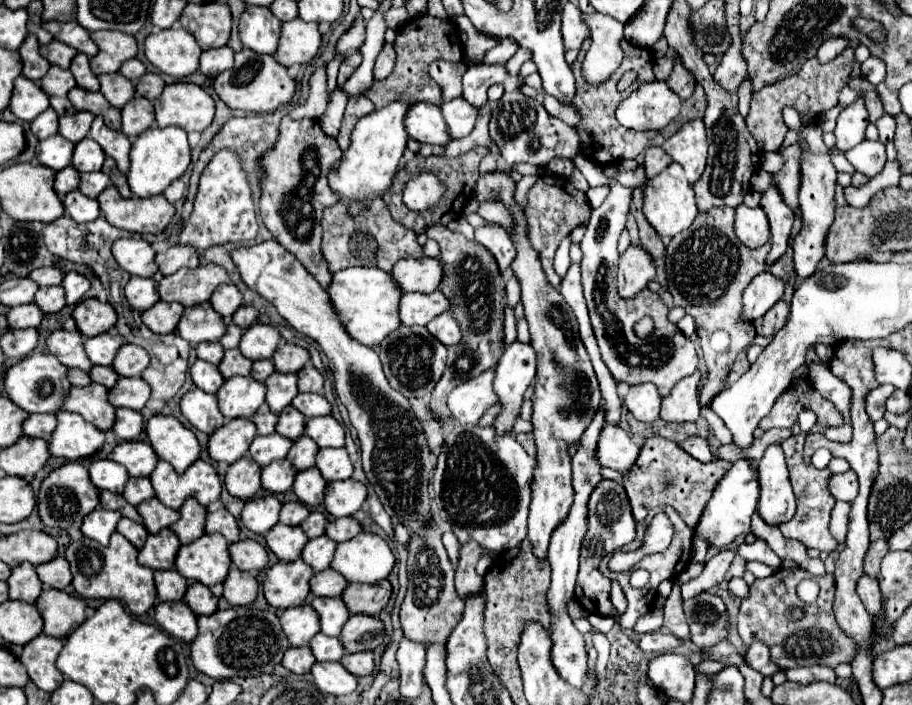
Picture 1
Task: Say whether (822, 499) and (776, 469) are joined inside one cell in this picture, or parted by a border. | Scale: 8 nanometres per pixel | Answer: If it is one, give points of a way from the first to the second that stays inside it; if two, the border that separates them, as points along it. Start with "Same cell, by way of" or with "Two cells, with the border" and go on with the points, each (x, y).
Two cells, with the border (778, 525), (791, 520), (797, 510), (795, 494), (789, 479), (787, 462), (781, 444)

